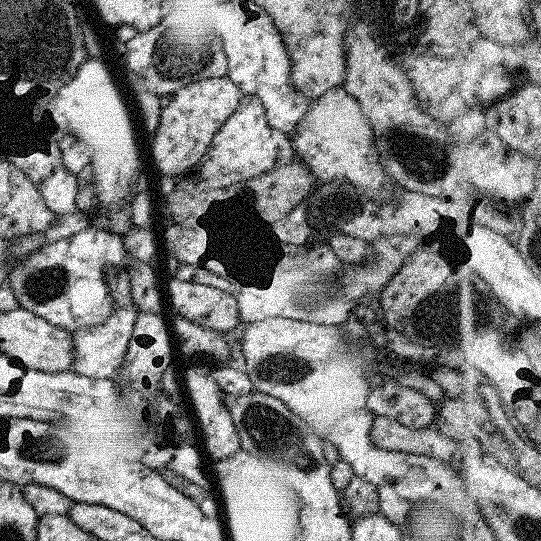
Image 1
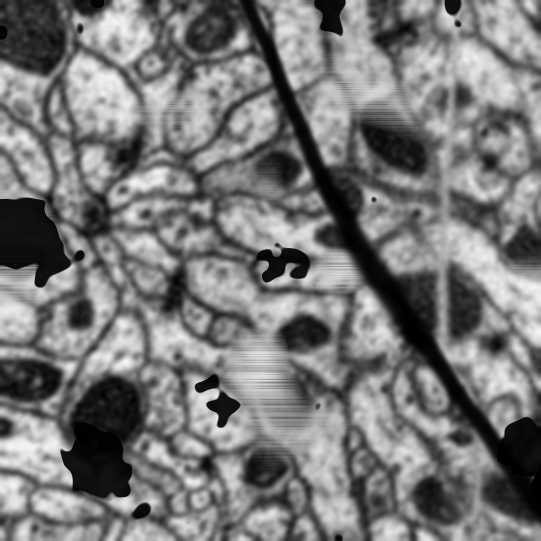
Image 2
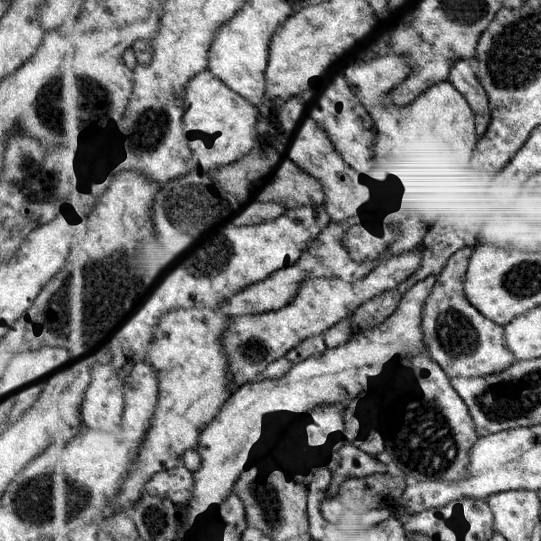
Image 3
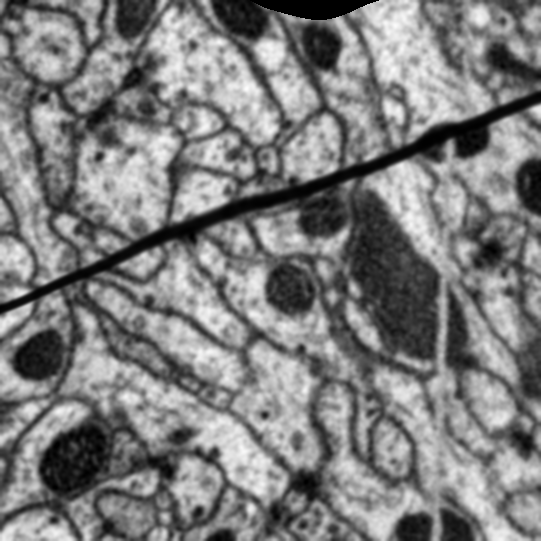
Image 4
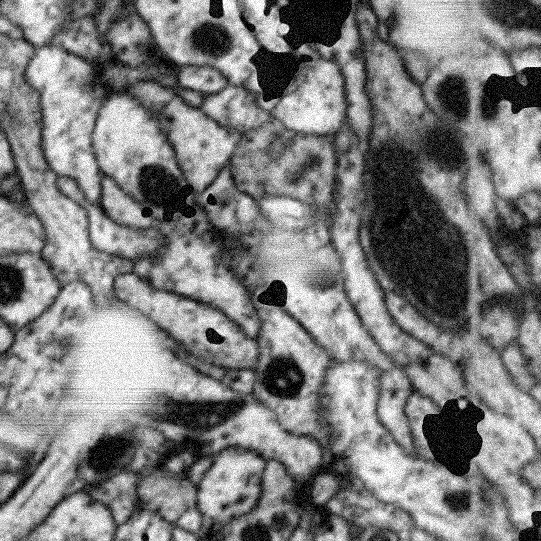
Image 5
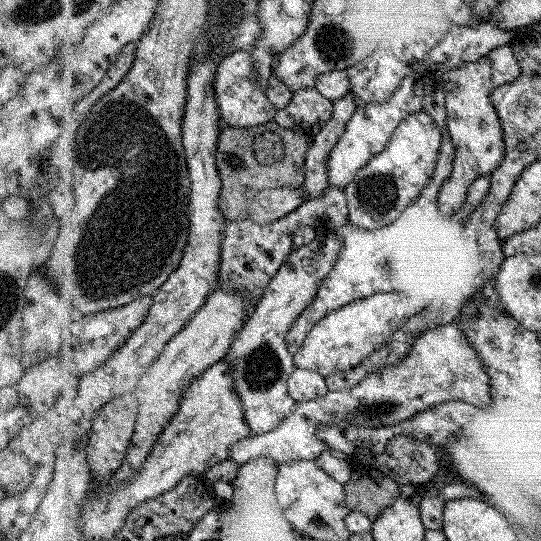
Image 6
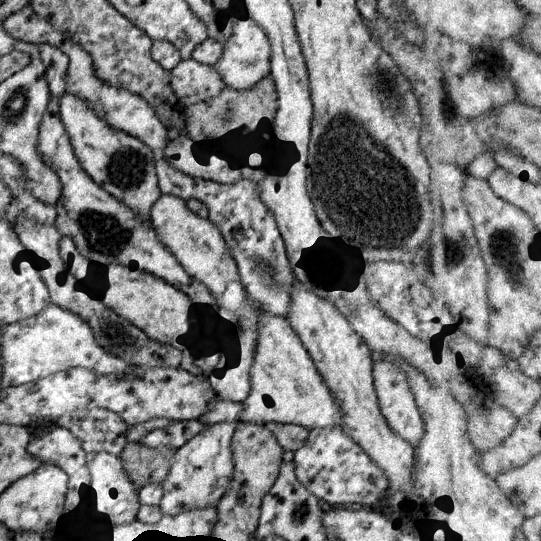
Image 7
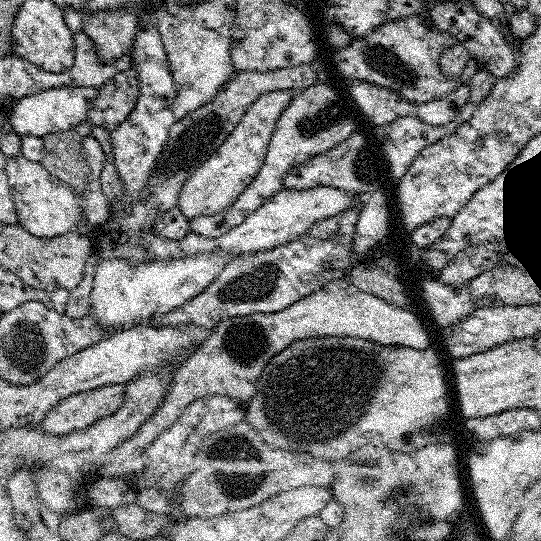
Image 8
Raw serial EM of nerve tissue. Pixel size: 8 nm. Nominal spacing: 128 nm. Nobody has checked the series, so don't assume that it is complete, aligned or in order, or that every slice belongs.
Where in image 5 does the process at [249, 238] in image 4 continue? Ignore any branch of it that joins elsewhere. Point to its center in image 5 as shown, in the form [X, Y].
[233, 213]

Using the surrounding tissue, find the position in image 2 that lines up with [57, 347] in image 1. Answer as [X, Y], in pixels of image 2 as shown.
[41, 326]

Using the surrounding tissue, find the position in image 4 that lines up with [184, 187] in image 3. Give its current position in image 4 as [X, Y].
[340, 197]

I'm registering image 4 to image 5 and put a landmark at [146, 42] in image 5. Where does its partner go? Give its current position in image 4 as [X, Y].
[138, 83]

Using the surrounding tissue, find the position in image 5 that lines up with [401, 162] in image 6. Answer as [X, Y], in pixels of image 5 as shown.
[139, 162]

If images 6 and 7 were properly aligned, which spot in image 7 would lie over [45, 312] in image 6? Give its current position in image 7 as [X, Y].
[460, 269]

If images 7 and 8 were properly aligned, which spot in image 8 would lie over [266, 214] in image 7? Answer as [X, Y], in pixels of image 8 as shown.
[314, 295]

